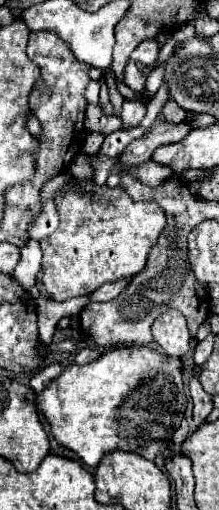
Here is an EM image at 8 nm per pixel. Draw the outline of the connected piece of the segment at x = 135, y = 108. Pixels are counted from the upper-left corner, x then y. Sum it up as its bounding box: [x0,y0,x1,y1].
[121,101,145,127]

